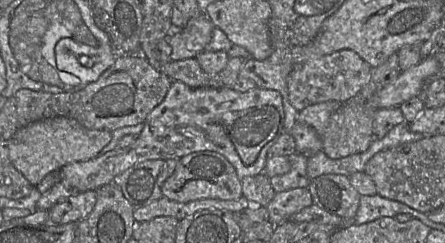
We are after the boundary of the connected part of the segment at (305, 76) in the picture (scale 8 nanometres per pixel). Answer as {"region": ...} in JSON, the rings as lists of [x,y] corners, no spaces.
{"region":[[[350,49],[310,59],[289,74],[287,78],[289,101],[297,111],[325,101],[344,103],[362,89],[369,79],[370,71],[371,66]]]}

